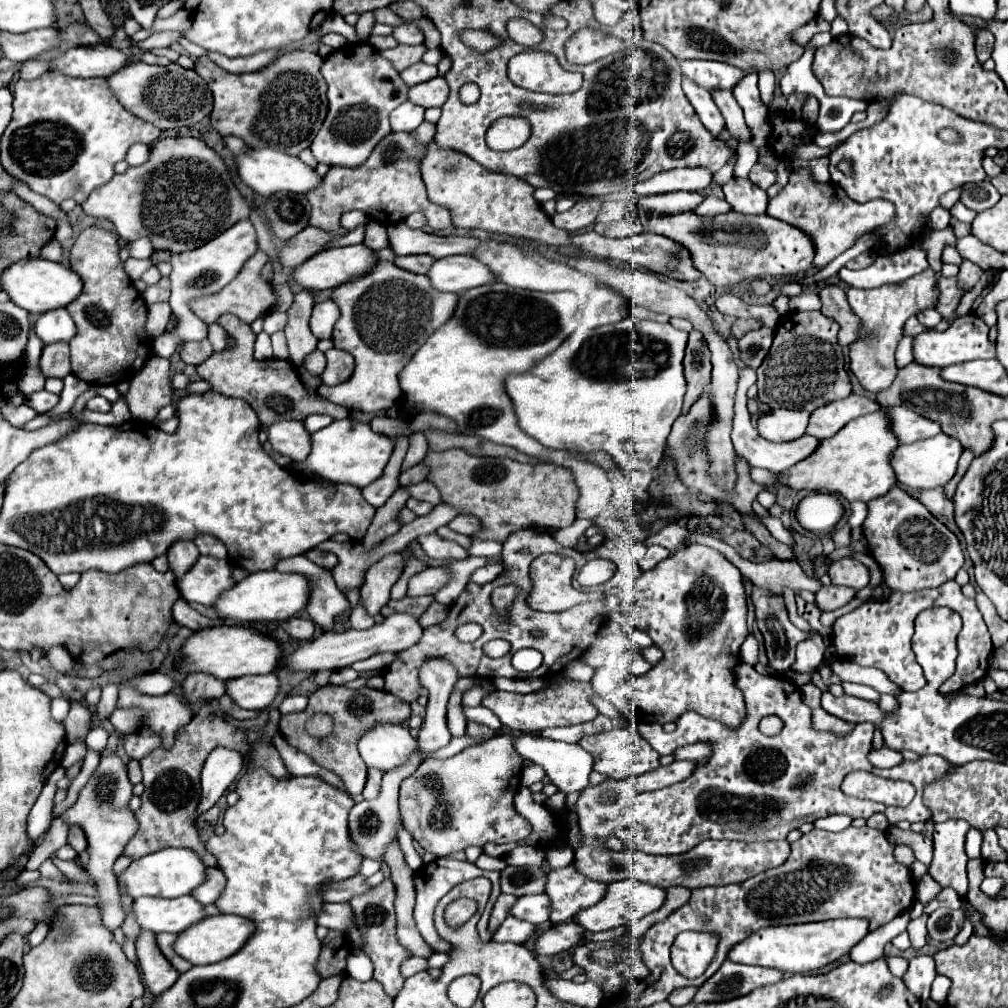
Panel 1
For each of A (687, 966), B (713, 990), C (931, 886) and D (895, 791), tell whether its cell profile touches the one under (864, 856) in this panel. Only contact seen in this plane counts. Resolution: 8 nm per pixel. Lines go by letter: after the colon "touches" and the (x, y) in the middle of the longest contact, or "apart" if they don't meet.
A: touches (711, 961)
B: touches (712, 974)
C: touches (915, 890)
D: apart

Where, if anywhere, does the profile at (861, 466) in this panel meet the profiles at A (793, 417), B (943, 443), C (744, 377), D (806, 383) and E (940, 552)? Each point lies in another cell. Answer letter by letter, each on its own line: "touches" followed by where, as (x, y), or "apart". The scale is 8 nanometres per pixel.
A: apart
B: touches (892, 465)
C: touches (801, 460)
D: apart
E: touches (887, 492)

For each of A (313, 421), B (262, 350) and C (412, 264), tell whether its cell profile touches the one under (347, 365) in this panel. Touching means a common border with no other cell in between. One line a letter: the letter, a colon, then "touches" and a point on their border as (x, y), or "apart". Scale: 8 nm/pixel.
A: apart
B: apart
C: apart

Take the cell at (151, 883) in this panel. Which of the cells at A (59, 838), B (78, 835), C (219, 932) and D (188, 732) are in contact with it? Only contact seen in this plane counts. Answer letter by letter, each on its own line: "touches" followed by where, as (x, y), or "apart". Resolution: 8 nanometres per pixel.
A: apart
B: apart
C: apart
D: touches (176, 847)

